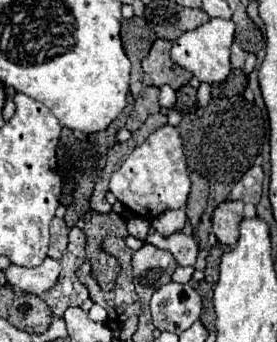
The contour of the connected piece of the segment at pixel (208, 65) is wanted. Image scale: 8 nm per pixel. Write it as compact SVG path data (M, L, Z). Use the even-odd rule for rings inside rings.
M211 18L207 24L191 30L191 32L185 32L181 38L177 38L171 48L171 58L181 68L189 70L199 82L207 82L207 84L223 82L231 72L229 54L231 54L233 34L235 34L235 24L231 20Z

